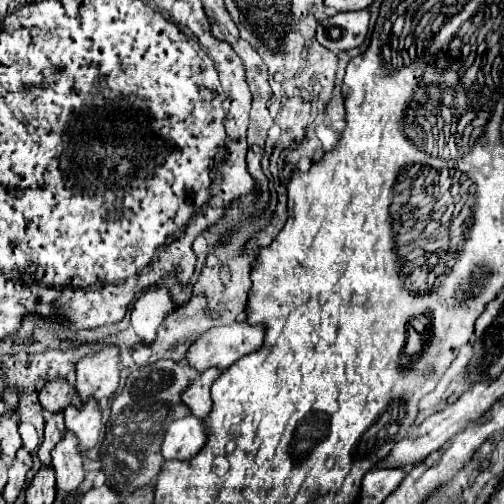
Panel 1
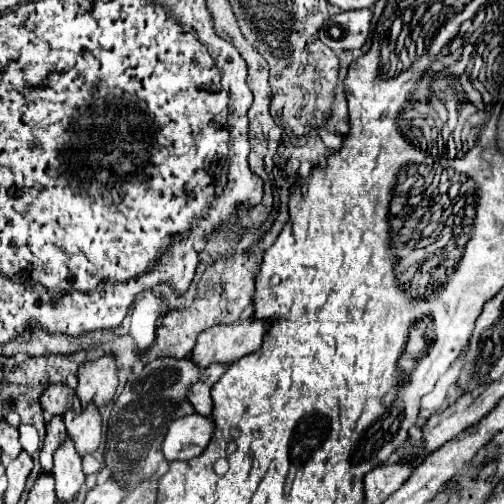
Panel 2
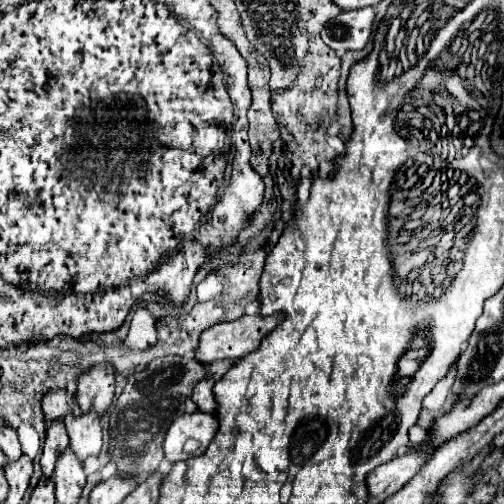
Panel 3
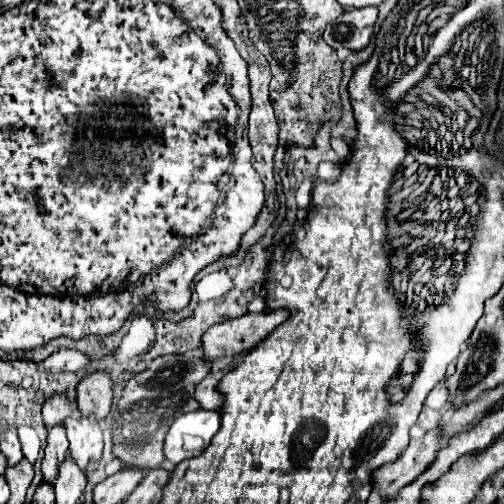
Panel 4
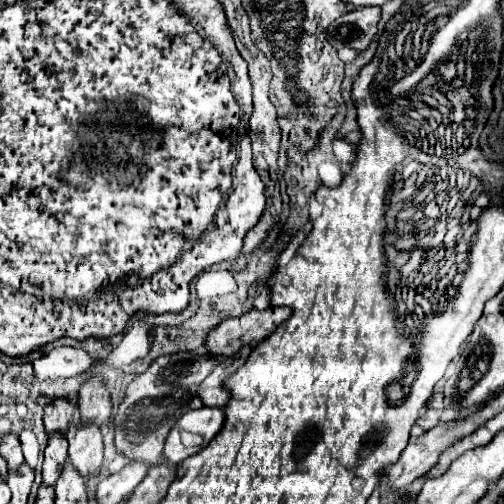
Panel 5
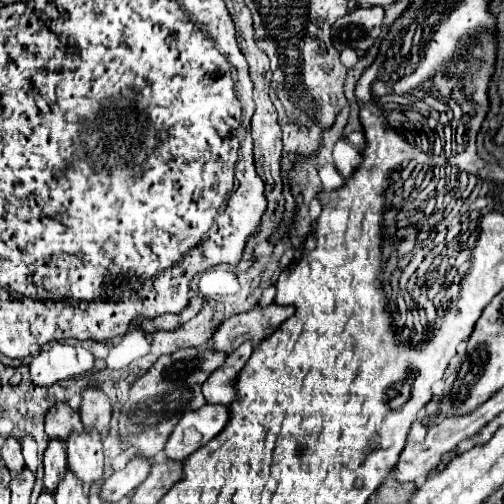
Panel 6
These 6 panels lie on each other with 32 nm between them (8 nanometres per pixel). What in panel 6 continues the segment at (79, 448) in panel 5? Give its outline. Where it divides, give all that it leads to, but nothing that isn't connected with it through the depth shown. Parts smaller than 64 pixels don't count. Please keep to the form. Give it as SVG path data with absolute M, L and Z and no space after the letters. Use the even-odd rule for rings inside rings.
M82 430L72 432L68 438L68 468L76 478L90 488L94 482L100 482L104 476L104 456L102 456L102 438L98 432Z

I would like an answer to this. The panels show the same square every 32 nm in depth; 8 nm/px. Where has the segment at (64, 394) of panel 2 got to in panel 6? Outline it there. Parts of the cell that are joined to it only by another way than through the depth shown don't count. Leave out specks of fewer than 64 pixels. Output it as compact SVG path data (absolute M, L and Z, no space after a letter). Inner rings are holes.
M56 404L46 414L48 440L68 440L74 430L74 412L68 404Z

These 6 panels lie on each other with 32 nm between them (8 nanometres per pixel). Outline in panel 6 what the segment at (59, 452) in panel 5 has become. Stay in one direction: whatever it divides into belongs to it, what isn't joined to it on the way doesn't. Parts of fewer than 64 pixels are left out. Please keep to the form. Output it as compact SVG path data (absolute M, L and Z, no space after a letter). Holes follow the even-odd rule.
M52 440L44 452L44 488L46 492L56 492L56 484L64 478L66 470L66 444Z

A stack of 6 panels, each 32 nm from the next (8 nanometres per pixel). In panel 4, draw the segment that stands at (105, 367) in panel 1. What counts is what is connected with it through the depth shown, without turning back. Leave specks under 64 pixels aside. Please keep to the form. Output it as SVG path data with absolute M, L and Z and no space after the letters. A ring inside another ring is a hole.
M92 374L78 384L78 408L82 416L104 420L112 406L112 384L106 374Z

